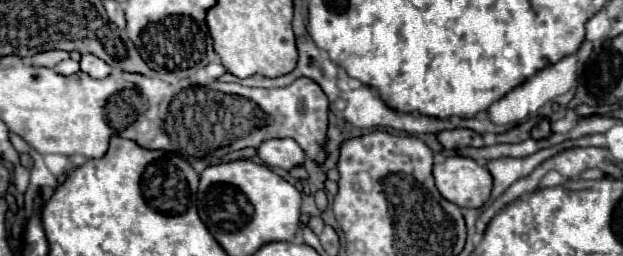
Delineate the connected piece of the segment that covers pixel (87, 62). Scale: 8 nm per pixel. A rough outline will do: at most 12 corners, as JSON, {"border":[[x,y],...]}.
{"border":[[91,53],[81,55],[81,71],[105,79],[111,65]]}

